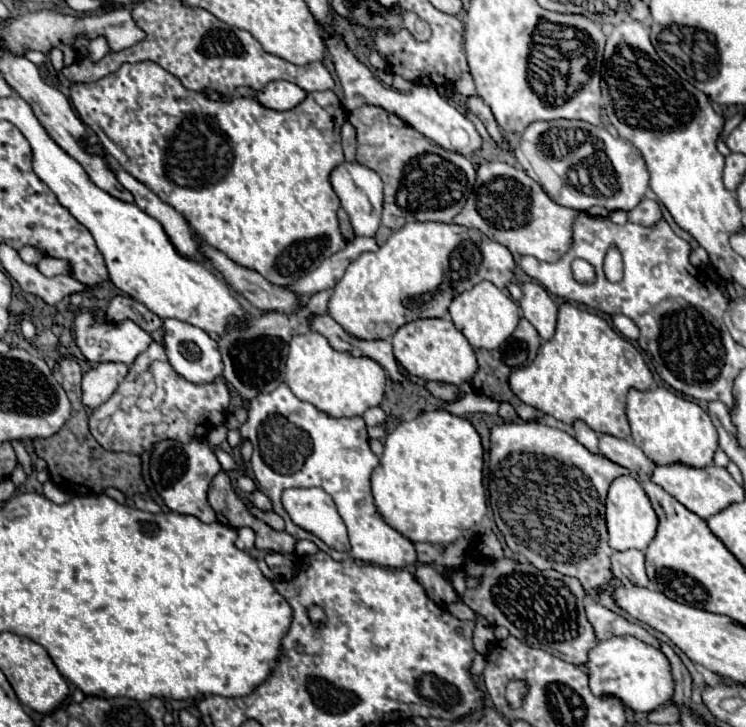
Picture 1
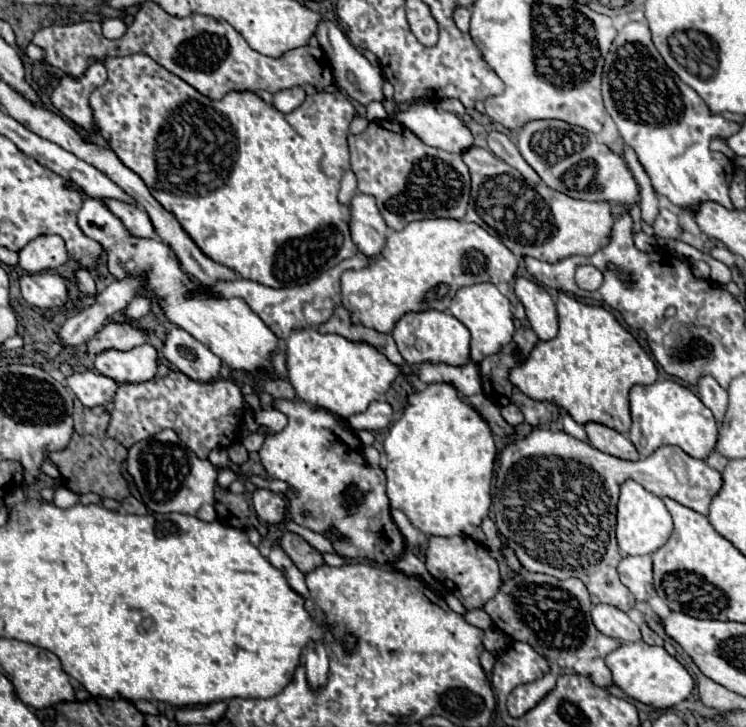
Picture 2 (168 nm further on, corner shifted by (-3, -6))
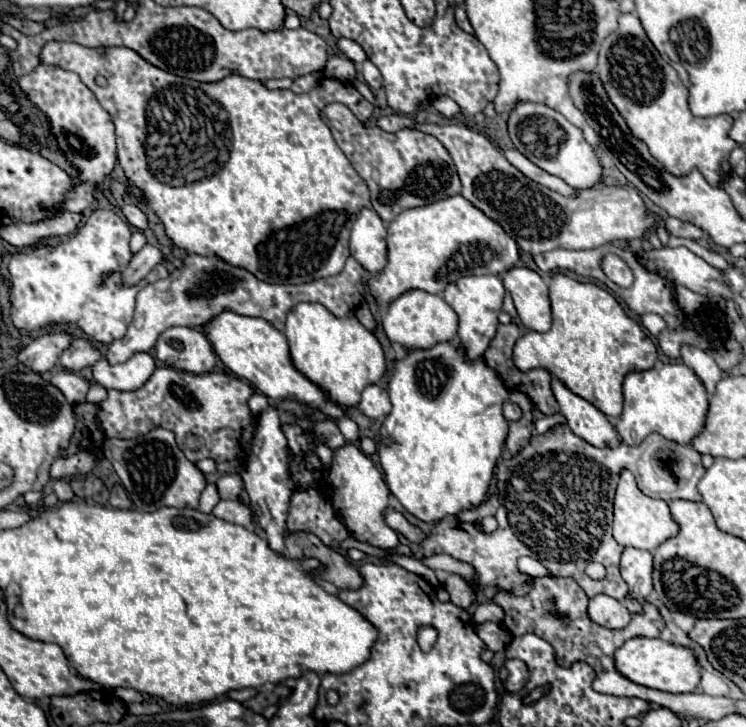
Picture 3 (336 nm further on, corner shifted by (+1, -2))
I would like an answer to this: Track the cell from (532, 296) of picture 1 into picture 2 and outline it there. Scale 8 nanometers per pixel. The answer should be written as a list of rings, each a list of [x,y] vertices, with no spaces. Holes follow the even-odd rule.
[[[518,277],[514,293],[522,301],[526,309],[526,319],[530,327],[536,331],[536,335],[542,341],[554,339],[558,333],[558,315],[556,315],[556,305],[548,295],[548,291],[526,277]]]

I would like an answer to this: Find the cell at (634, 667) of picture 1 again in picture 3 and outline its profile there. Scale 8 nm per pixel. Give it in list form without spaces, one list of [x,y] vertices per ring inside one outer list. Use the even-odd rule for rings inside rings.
[[[650,637],[628,639],[622,647],[616,649],[614,663],[618,673],[624,675],[626,679],[650,689],[658,689],[658,691],[690,693],[698,687],[698,681],[700,681],[700,667],[696,663],[692,649],[678,647],[662,639],[650,639]]]

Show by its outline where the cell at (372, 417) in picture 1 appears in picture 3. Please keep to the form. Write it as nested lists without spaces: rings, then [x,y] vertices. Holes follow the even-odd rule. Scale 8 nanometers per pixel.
[[[368,385],[362,391],[362,401],[360,401],[360,411],[370,417],[370,419],[378,419],[378,417],[386,417],[390,413],[390,401],[388,401],[388,393],[378,387],[378,385]]]

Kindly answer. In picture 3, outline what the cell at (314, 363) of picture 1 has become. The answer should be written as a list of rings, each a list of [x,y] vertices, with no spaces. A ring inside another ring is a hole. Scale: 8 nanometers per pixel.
[[[300,303],[288,313],[284,335],[294,367],[336,405],[356,407],[364,387],[378,383],[386,373],[386,357],[378,339],[352,315],[340,319],[318,303]]]

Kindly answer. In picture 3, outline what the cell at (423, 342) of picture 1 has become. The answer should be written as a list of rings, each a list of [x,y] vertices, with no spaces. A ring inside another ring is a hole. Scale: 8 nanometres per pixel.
[[[412,291],[404,293],[404,297],[398,297],[388,307],[382,327],[392,343],[398,343],[406,349],[430,349],[436,343],[452,341],[458,333],[458,317],[454,309],[438,295],[430,295],[424,291]]]

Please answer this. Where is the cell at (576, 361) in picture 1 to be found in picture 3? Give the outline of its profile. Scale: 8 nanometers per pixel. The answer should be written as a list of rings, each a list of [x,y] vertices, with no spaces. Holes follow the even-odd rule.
[[[562,273],[550,283],[552,329],[546,333],[528,331],[514,349],[514,365],[520,371],[546,369],[578,397],[590,401],[610,419],[622,415],[622,381],[632,371],[646,371],[656,365],[658,353],[650,337],[634,323],[620,303],[594,283],[578,283]]]

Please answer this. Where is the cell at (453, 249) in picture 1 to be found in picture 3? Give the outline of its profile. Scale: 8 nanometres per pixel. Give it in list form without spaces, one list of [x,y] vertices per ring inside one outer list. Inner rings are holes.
[[[462,195],[436,201],[424,209],[408,209],[388,227],[388,263],[368,279],[368,289],[378,305],[388,307],[402,293],[420,289],[432,295],[444,293],[446,285],[468,275],[504,275],[520,261],[518,245],[484,217],[480,209],[468,205]]]

